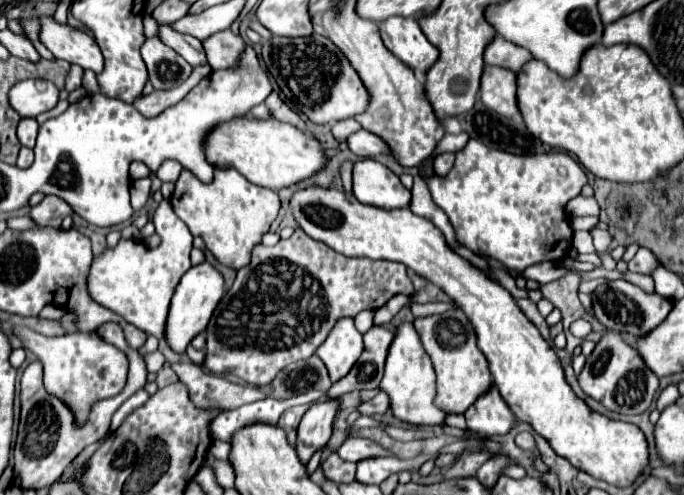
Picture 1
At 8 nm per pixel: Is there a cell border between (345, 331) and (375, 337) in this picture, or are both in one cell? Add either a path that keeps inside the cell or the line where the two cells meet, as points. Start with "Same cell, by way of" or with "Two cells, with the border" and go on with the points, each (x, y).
Two cells, with the border (333, 383), (345, 378), (362, 355), (364, 349), (363, 335)

